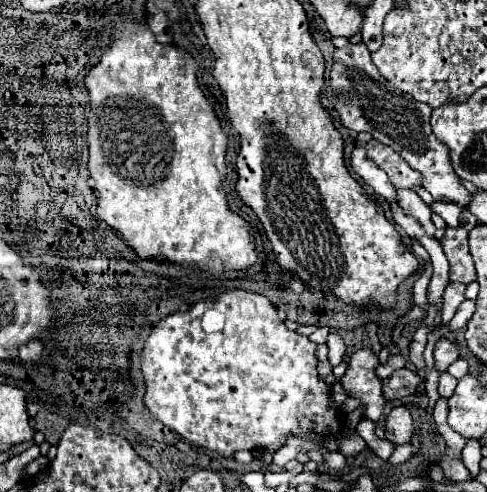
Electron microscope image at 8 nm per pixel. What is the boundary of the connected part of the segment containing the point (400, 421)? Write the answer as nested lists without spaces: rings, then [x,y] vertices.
[[[395,406],[385,420],[385,438],[393,444],[405,444],[413,434],[413,418],[405,406]]]

